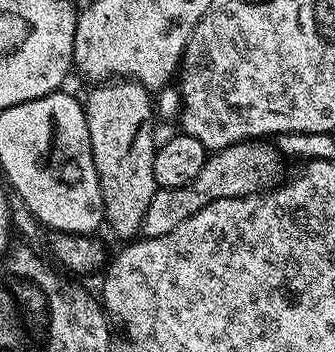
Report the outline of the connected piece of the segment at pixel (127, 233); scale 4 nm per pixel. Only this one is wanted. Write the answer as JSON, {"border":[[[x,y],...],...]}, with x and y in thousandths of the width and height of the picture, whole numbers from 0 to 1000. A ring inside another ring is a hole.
{"border":[[[391,224],[293,236],[275,256],[266,273],[251,273],[248,301],[260,378],[272,389],[284,491],[296,503],[296,537],[307,548],[313,634],[361,685],[385,685],[418,659],[427,605],[439,605],[451,560],[463,560],[475,540],[457,489],[463,281],[448,250],[424,236],[400,236]]]}

